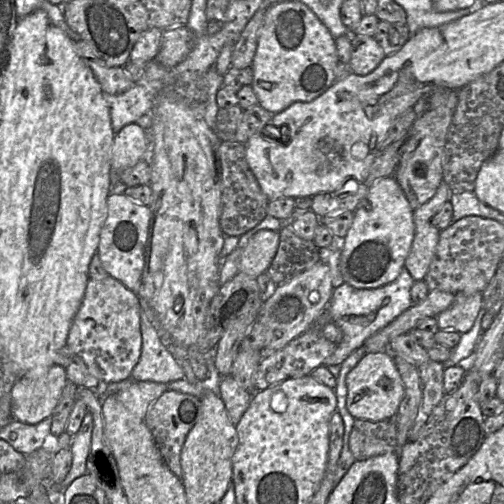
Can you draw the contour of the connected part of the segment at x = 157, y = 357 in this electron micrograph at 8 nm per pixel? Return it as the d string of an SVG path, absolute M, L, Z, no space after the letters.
M140 308L142 349L138 363L132 371L132 377L120 382L102 384L100 391L94 391L98 397L107 398L126 390L134 382L151 381L168 384L185 377L181 366L161 343L159 334Z

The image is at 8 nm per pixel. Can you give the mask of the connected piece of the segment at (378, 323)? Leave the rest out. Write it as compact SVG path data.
M333 236L333 242L327 249L321 250L321 260L326 262L330 268L332 275L332 284L334 289L331 301L329 303L329 312L331 313L331 322L342 330L342 339L337 343L334 353L325 359L324 366L341 365L339 375L336 378L337 385L335 388L337 397L337 411L340 413L344 422L343 447L337 462L336 473L334 478L334 488L339 484L341 479L348 472L350 467L355 463L349 440L355 419L349 413L346 406L347 384L346 379L350 371L357 363L366 355L364 343L365 341L377 333L379 330L391 323L401 313L412 305L411 288L414 285L414 279L404 266L399 276L391 283L378 288L358 289L347 283L340 270L338 256L340 250L344 247L344 238L336 238Z

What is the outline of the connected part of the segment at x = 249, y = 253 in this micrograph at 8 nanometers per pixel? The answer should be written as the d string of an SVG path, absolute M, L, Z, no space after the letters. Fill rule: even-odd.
M262 229L256 232L242 249L239 272L257 278L266 272L279 246L279 232Z

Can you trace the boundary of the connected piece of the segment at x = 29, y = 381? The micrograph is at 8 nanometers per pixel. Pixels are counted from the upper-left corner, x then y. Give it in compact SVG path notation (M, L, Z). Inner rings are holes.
M53 365L42 377L19 378L11 390L11 413L13 420L26 424L37 424L46 417L52 417L52 413L57 406L62 391L67 383L66 368Z

